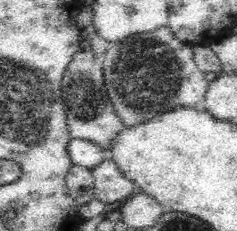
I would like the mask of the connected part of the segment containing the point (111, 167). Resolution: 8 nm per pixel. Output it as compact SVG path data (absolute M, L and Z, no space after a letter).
M110 159L96 166L92 174L95 178L94 196L109 208L116 207L116 204L119 205L134 194L136 186L119 173L118 168Z

